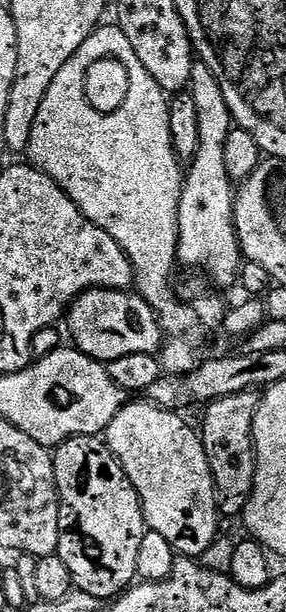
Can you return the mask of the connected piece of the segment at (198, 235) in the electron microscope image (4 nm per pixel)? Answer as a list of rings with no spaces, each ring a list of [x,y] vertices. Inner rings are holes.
[[[197,60],[193,64],[189,93],[197,104],[201,144],[194,160],[186,167],[183,180],[178,261],[195,270],[204,270],[220,288],[226,288],[235,284],[241,274],[241,251],[235,234],[236,191],[229,172],[225,172],[225,140],[229,140],[233,119],[229,104],[225,104],[225,92],[221,92],[221,84],[217,84],[217,76],[209,72],[204,62]]]

